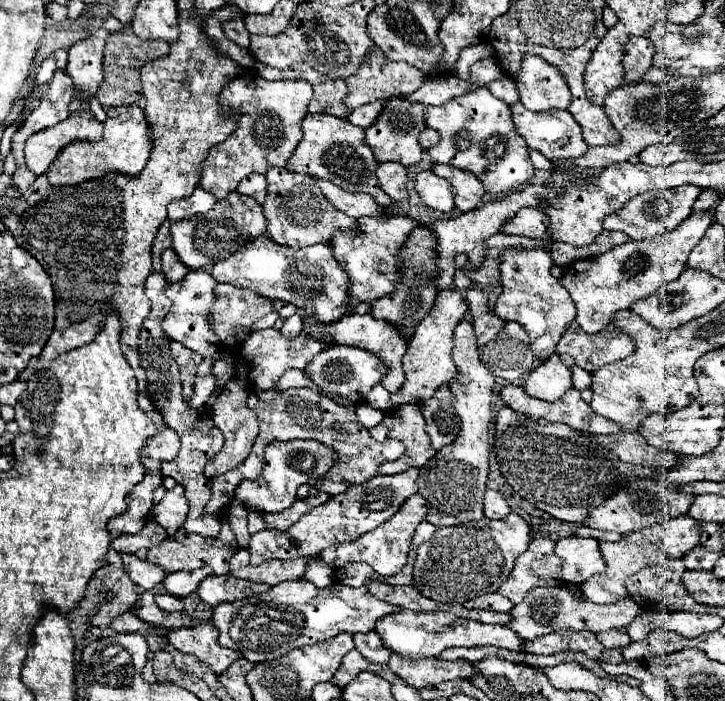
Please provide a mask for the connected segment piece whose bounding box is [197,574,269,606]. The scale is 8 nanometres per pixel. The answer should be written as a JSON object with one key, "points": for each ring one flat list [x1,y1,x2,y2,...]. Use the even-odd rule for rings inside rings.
{"points":[[225,574,225,576,217,576,217,578,205,578,199,584,197,594,205,604,217,606,221,602,233,602,233,600,247,598,251,594,265,592,267,588,269,588,267,584,255,584,255,582,233,578,231,574]]}

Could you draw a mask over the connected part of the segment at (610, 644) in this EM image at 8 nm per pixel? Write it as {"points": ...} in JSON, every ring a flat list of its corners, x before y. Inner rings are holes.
{"points":[[613,628,611,632,597,632,597,640,603,644,604,649,611,650,613,647,620,648,630,644,631,639,625,628]]}

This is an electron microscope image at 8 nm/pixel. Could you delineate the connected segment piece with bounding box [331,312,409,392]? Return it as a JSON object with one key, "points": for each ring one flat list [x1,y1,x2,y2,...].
{"points":[[371,312,369,314,351,314,347,318,341,318,339,322,331,324,331,334,335,336,335,344,347,344,347,346,361,346,367,348,379,356,383,356,387,360,387,366,391,368,391,372,381,380,381,384,389,390,395,392,395,388,399,388,399,384,403,382,403,370,401,370,401,358,409,346,409,340,401,334,401,330,395,324,389,324,387,320,379,320,375,318]]}

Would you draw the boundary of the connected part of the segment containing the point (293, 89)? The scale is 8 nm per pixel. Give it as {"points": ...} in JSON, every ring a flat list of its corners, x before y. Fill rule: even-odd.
{"points":[[255,72,241,74,233,80,231,86,225,88,221,104,231,104,241,110,243,118,235,132,231,132,221,144,213,146,205,156,199,186,209,190,217,200,223,200,245,176,253,172,267,174,271,166,285,166,301,140,301,120,307,114,311,94,311,84,305,80,269,82]]}

